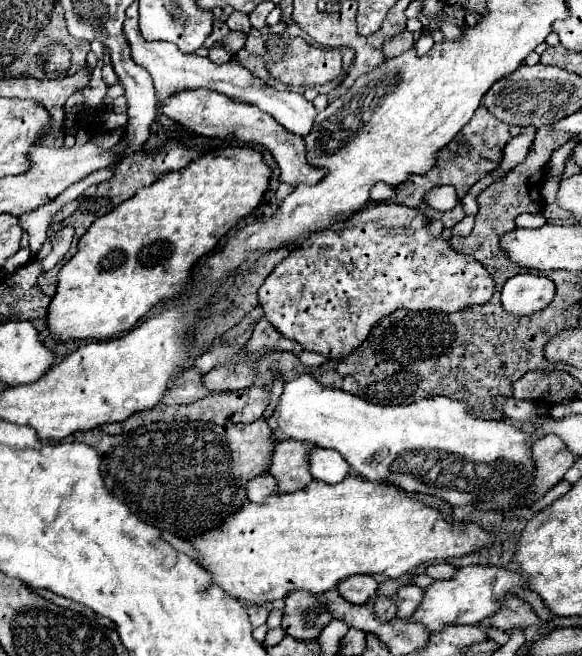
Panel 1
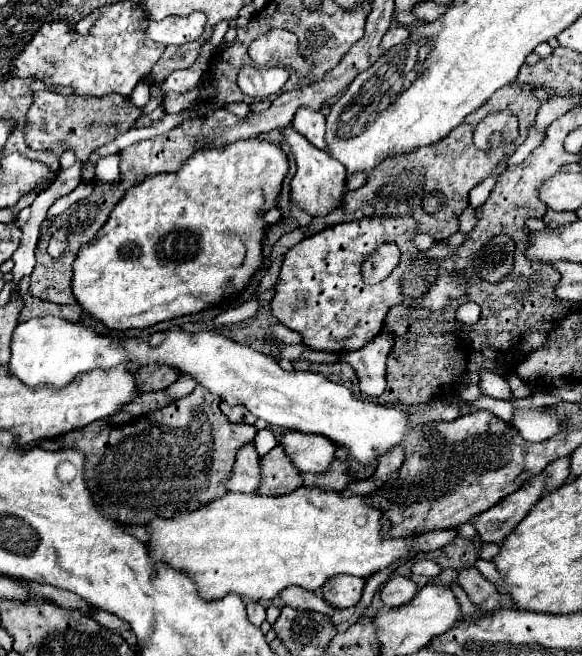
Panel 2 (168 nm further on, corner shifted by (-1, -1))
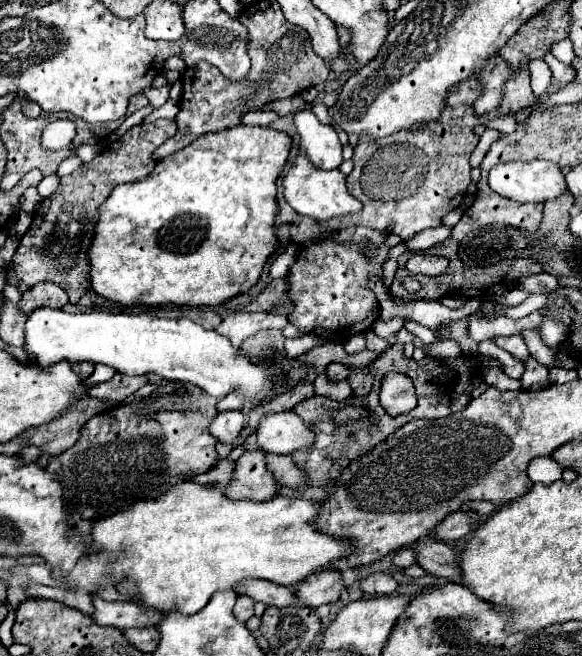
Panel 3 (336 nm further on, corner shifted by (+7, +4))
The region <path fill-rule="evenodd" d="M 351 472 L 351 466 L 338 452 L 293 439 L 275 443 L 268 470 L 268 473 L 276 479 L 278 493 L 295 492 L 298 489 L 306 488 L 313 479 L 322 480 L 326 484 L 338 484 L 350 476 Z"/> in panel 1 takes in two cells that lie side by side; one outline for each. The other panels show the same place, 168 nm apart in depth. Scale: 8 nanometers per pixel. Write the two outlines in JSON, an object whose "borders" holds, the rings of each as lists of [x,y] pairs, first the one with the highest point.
{"borders":[[[[293,439],[275,443],[268,473],[276,479],[278,493],[295,492],[313,481],[308,453],[314,448],[315,444]]],[[[315,446],[308,453],[310,475],[326,484],[338,484],[350,476],[351,466],[342,455],[330,448]]]]}

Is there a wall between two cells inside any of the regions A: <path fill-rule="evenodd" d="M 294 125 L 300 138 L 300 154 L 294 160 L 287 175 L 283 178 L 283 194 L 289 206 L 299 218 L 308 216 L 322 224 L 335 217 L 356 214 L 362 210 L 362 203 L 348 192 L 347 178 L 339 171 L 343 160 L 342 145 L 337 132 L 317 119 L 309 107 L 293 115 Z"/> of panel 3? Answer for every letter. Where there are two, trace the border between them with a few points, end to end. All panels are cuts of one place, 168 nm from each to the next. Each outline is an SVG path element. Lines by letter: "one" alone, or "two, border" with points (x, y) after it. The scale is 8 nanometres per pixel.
A: two, border (300, 152), (317, 168), (338, 169)

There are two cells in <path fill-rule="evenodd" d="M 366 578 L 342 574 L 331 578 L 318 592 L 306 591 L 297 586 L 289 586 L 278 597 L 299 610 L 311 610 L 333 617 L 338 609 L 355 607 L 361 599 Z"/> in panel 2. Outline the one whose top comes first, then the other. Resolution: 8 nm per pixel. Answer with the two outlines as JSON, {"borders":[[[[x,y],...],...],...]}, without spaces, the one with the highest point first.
{"borders":[[[[342,574],[327,581],[319,592],[337,610],[355,607],[361,599],[366,580],[366,578]]],[[[289,586],[279,593],[278,597],[289,605],[299,610],[311,610],[323,613],[327,618],[333,617],[337,608],[323,598],[321,592],[306,591],[297,586]]]]}

